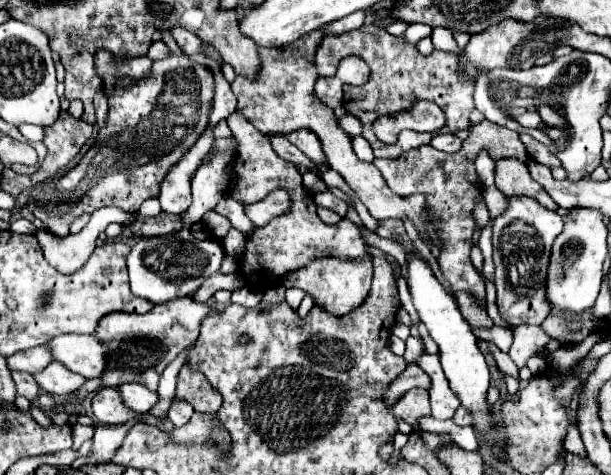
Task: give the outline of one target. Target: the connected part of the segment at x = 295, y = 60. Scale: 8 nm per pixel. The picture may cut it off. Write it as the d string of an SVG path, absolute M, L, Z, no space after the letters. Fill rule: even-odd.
M314 30L302 40L296 40L292 46L282 46L282 48L258 46L262 64L260 70L256 72L256 78L236 76L236 80L232 82L232 92L238 98L238 112L242 112L262 134L290 134L300 128L312 130L322 142L328 166L346 180L346 184L352 188L352 192L360 198L360 202L368 208L368 212L376 220L408 216L416 224L420 236L428 236L434 244L440 244L436 238L436 228L428 218L422 216L424 196L414 194L410 198L400 198L398 194L394 194L384 182L380 170L372 162L358 160L358 156L352 150L350 134L346 134L338 126L334 112L314 96L314 82L318 80L318 72L312 66L312 60L314 60L314 50L322 38L324 34L320 30Z

